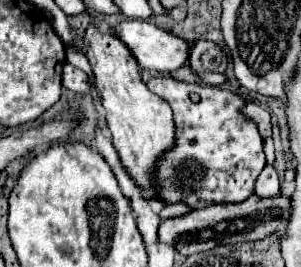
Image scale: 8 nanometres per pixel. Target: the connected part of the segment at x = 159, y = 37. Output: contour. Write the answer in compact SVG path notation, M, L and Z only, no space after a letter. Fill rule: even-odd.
M125 20L113 28L113 34L129 48L143 70L173 72L181 68L189 56L189 46L183 38L151 22Z

